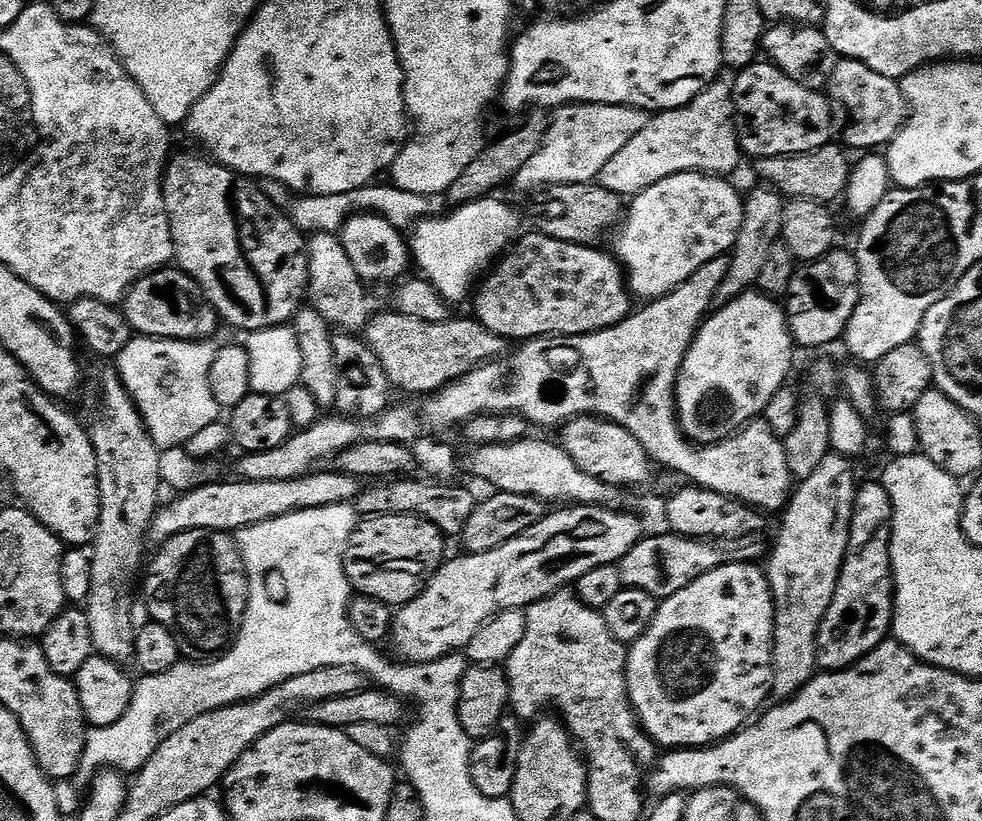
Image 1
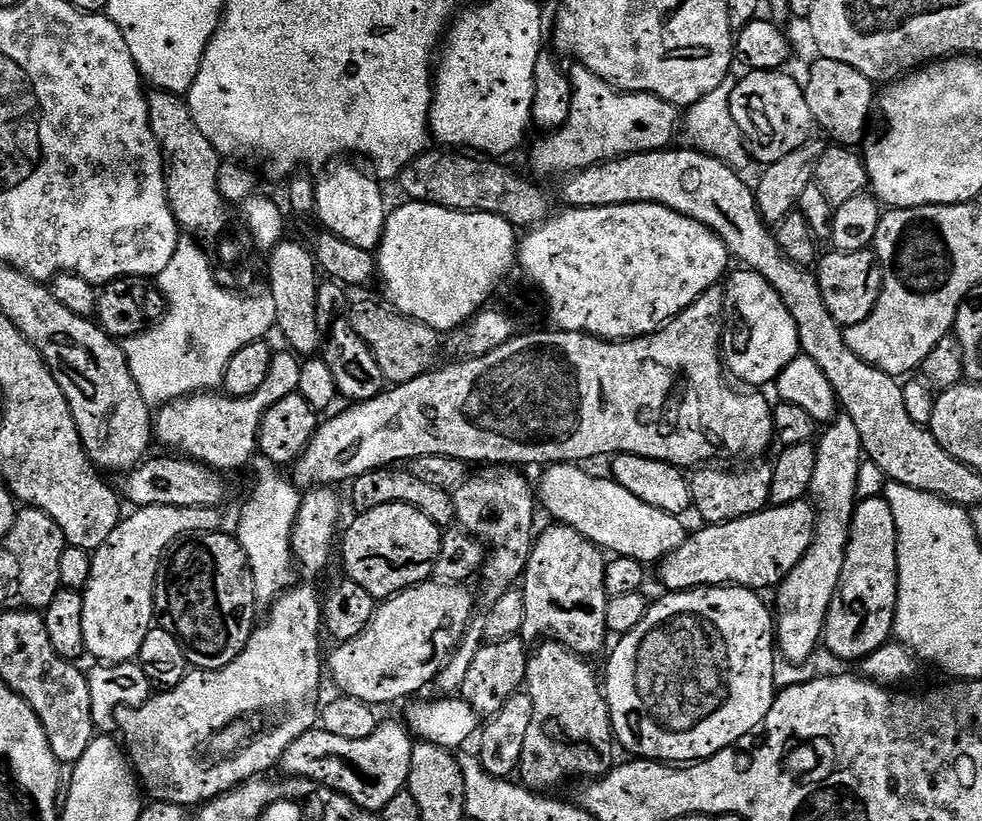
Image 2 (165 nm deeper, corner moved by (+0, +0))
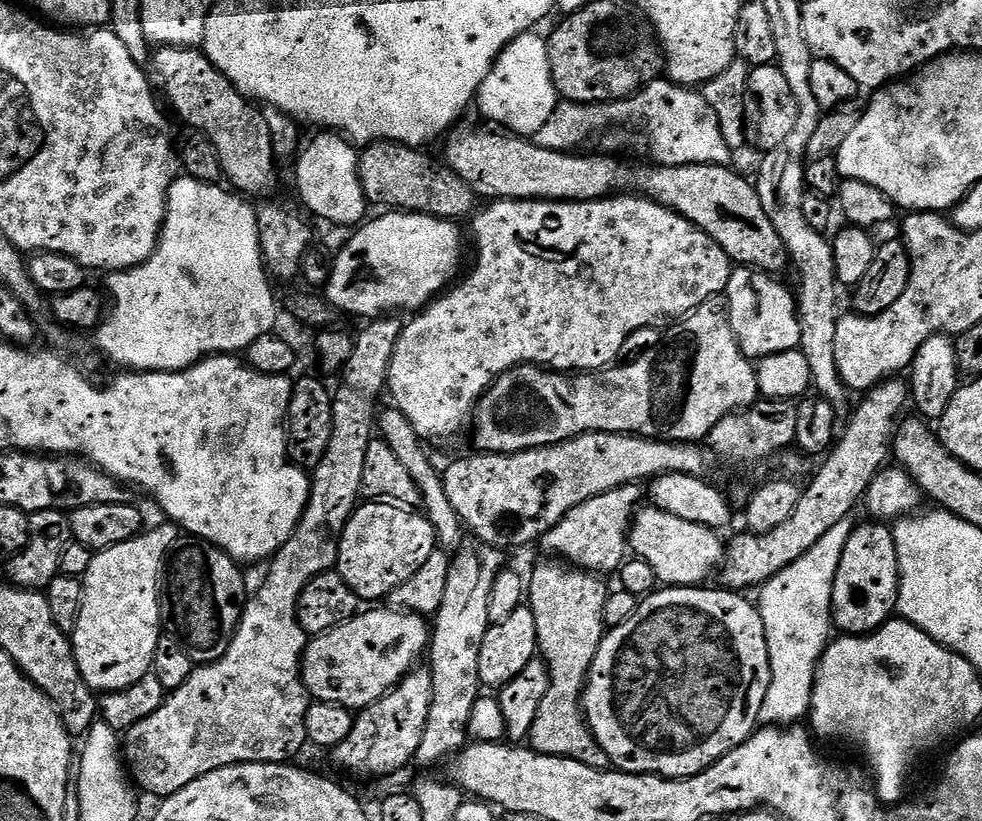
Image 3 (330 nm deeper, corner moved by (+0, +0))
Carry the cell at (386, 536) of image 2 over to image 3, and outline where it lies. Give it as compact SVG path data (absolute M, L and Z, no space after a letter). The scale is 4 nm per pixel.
M364 502L346 522L335 571L361 601L380 602L402 582L414 578L437 548L436 531L427 516L416 510Z

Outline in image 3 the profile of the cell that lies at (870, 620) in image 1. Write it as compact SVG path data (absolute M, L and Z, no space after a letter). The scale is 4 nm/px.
M884 522L867 523L857 523L853 527L850 542L846 542L846 550L842 550L842 562L838 562L832 587L832 619L835 627L844 634L867 634L888 623L896 612L896 599L900 593L900 567L892 528Z

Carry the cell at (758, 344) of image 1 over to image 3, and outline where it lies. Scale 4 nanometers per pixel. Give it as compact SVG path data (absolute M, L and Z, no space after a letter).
M737 267L728 280L726 289L726 303L730 326L736 335L738 346L749 358L763 358L776 355L779 352L799 349L800 346L800 318L796 315L795 295L784 284L779 284L775 275L759 271L755 268Z

